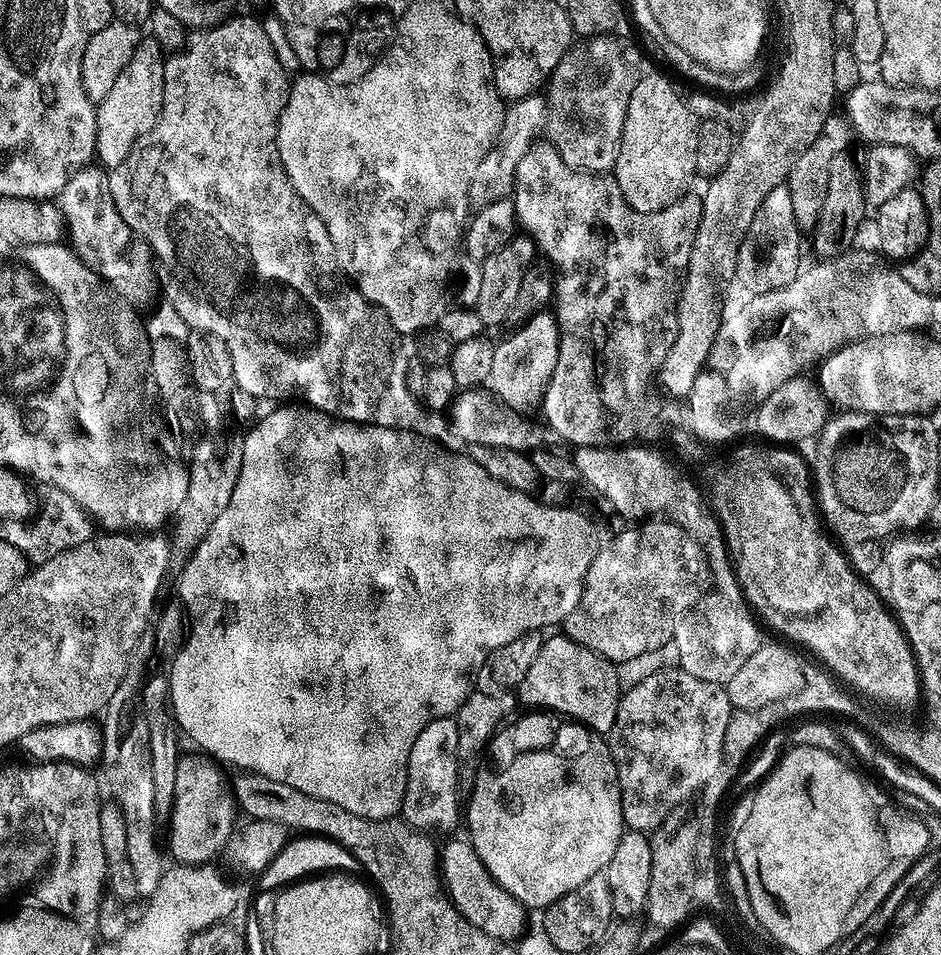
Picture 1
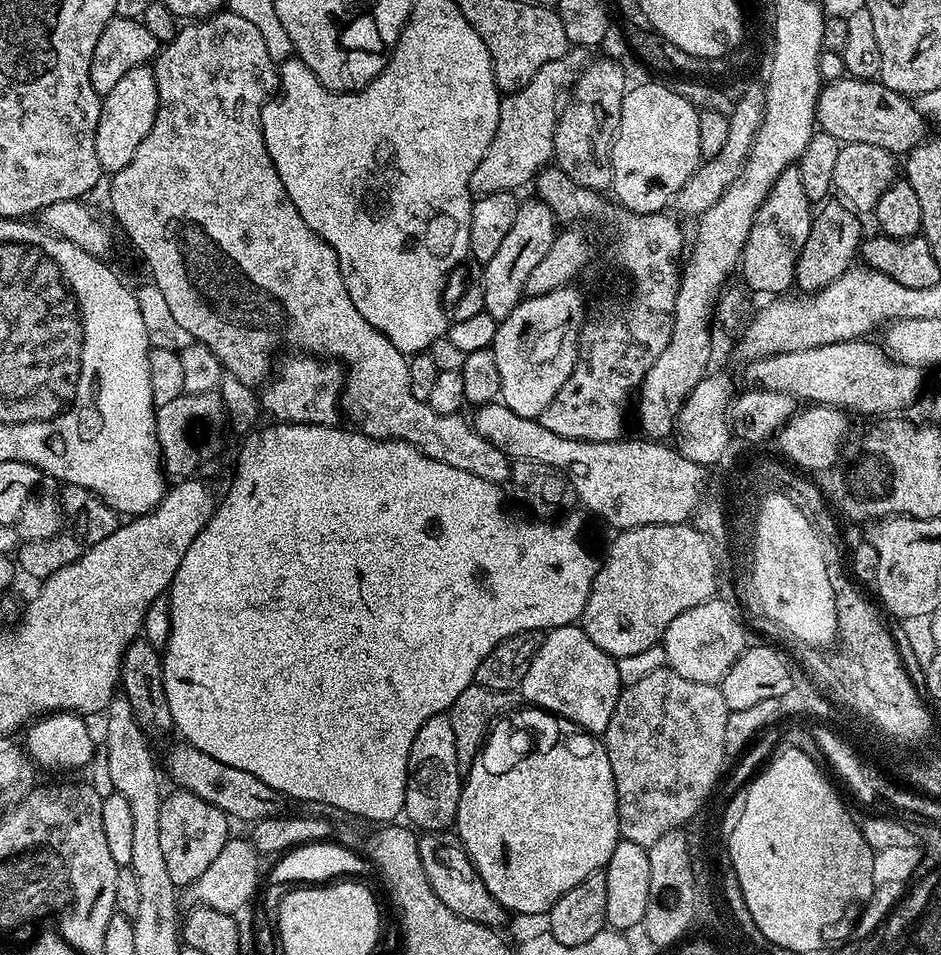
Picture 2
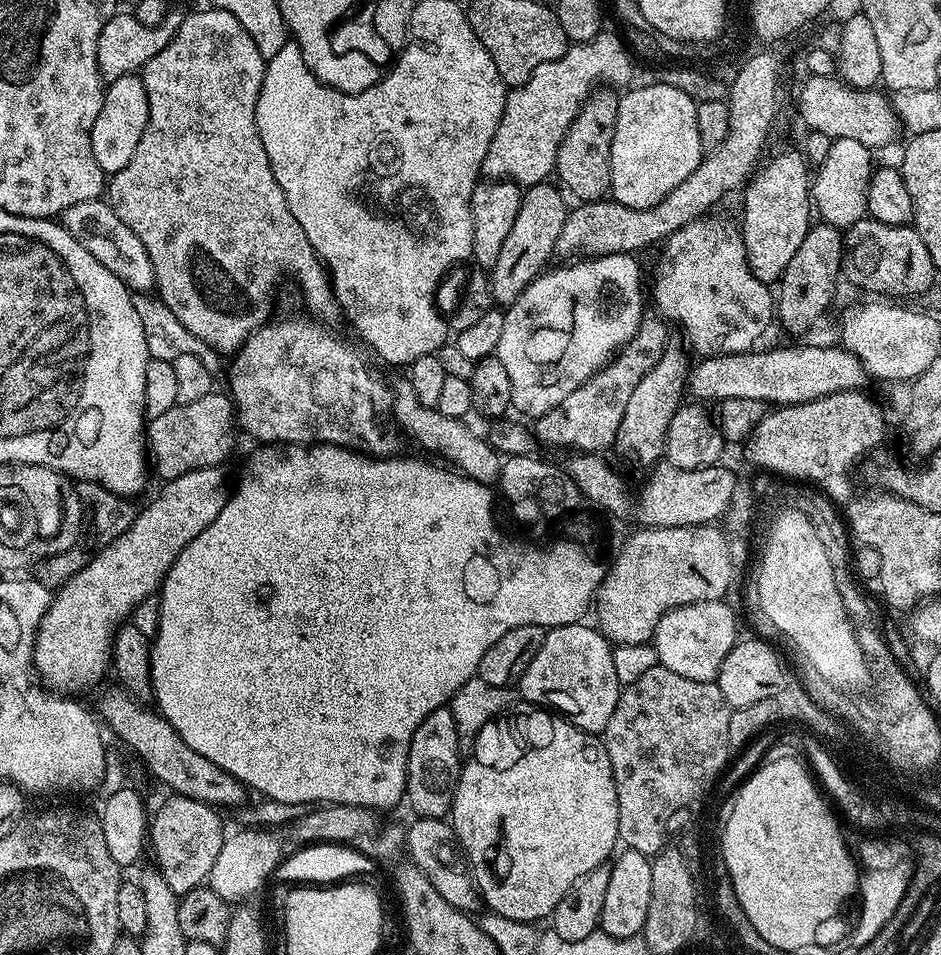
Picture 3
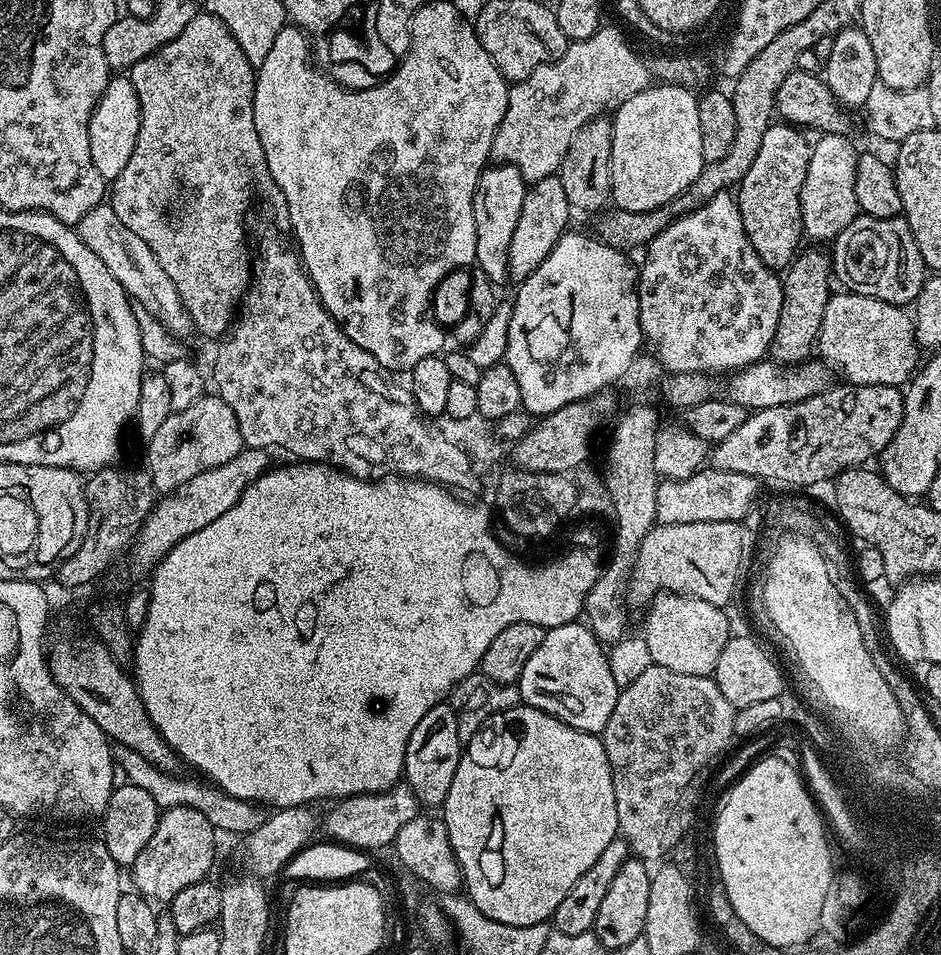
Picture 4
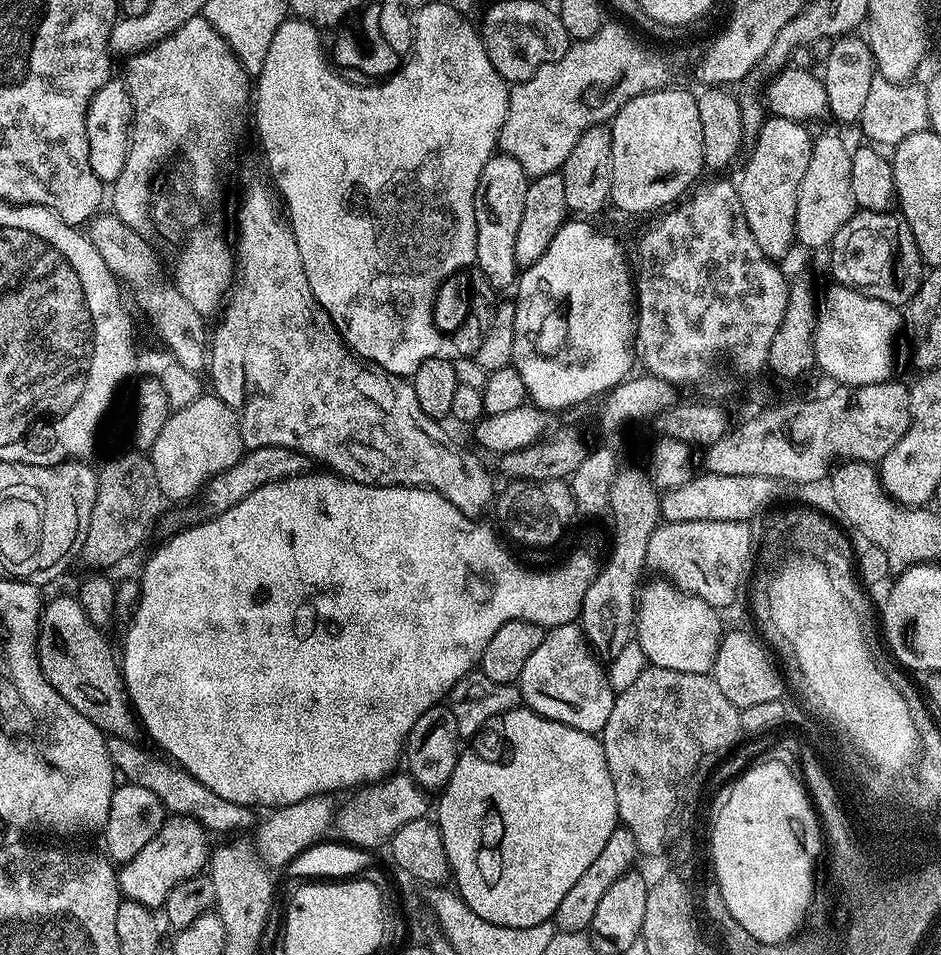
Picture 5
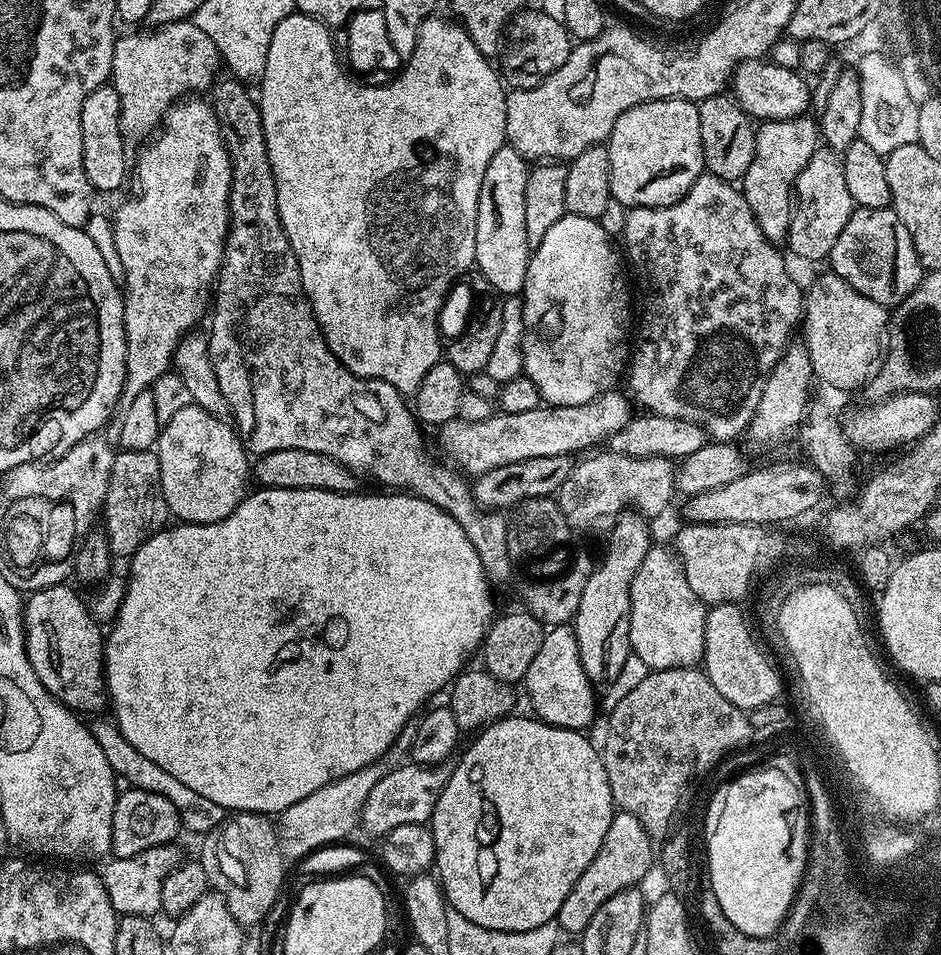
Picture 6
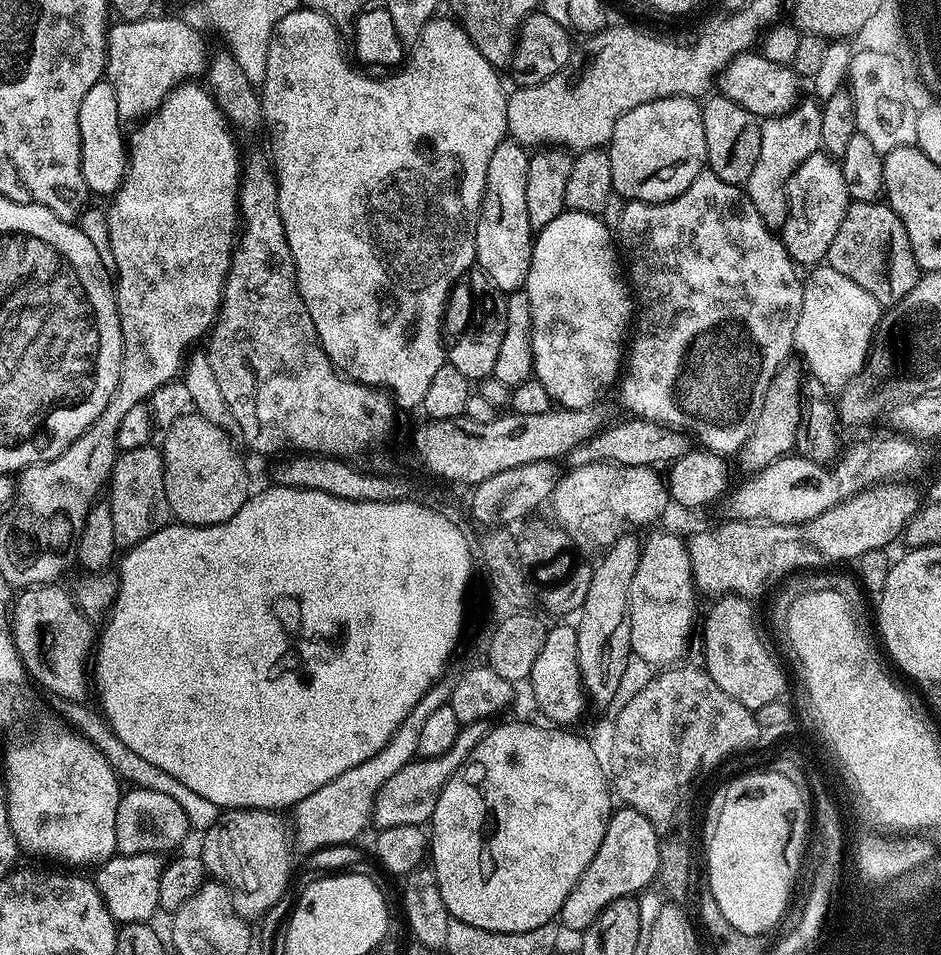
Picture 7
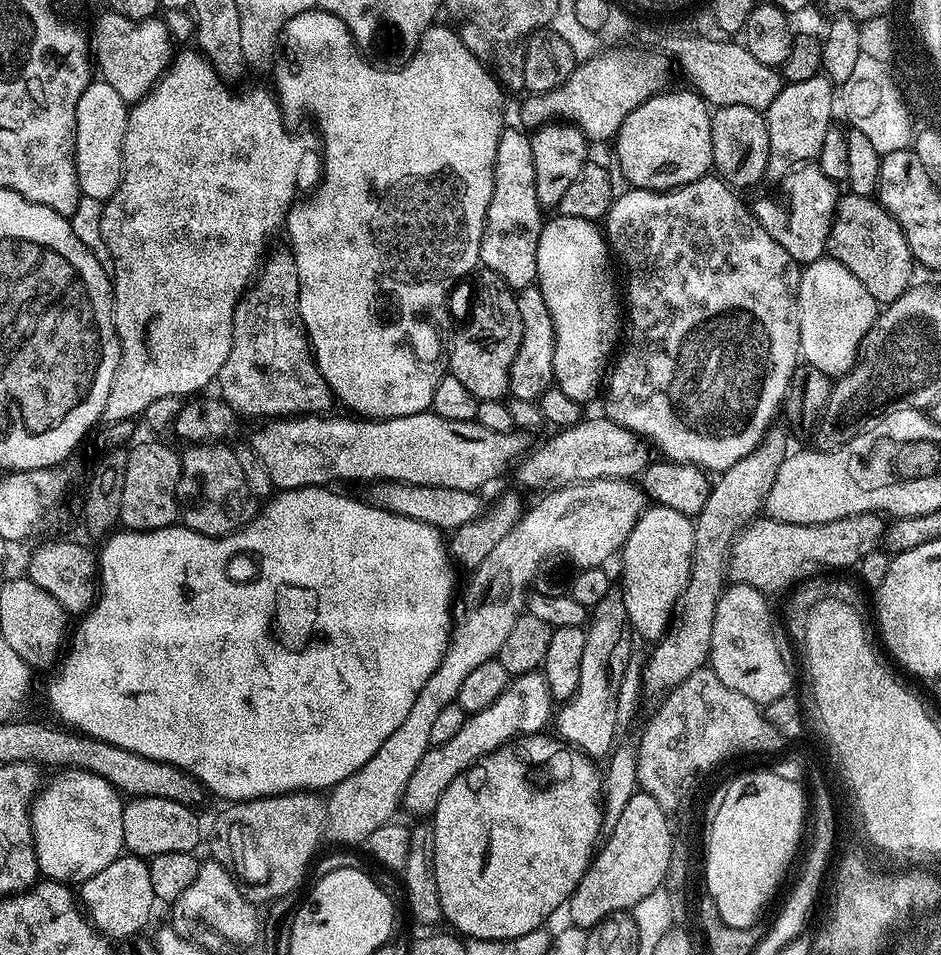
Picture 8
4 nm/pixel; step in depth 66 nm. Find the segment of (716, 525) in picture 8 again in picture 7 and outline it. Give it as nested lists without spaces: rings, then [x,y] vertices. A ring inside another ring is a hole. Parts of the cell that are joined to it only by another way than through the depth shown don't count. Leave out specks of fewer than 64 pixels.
[[[786,362],[780,368],[775,379],[770,384],[770,390],[766,392],[766,398],[762,402],[762,414],[758,414],[758,422],[754,422],[754,430],[750,430],[750,438],[735,453],[734,460],[740,463],[744,474],[755,474],[762,471],[770,462],[780,460],[789,455],[796,447],[796,431],[800,421],[800,381],[802,368],[799,363]]]

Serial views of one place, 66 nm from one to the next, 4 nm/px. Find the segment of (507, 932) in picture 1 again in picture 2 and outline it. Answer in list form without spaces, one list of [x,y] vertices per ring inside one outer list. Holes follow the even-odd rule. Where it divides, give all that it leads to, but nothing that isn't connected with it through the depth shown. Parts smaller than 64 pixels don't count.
[[[455,831],[426,832],[419,837],[422,870],[426,870],[426,878],[430,878],[430,886],[438,898],[442,898],[445,906],[450,906],[454,914],[466,918],[470,922],[478,922],[487,928],[499,929],[506,917],[506,910],[486,890],[486,882],[478,874],[478,870],[468,858],[468,853],[458,843]]]

